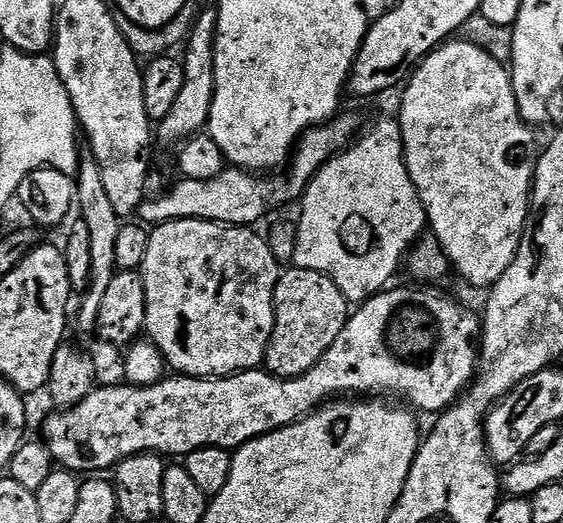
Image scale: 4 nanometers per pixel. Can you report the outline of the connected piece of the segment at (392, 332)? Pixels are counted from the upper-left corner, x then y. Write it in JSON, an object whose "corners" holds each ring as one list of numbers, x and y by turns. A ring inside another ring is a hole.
{"corners":[[415,286,419,288,395,288,388,287,386,290,379,292,376,296,371,296,363,301,348,315,345,326,341,330,341,334,337,338,337,342,333,342,333,346,329,346,329,350,325,350,325,354,319,359,311,369,305,374,293,377,292,380,282,380,279,376,272,376,266,370,252,370,249,372,237,372,233,376,225,376,222,378,200,378,197,376,184,376,182,374,171,374,166,378,159,380,153,385,134,386,128,382,120,382,121,384,111,384,108,388,103,386,96,387,95,391,89,393,82,402,74,404,73,407,66,410,56,411,56,416,51,416,43,424,42,439,47,445,47,453,51,455,52,461,60,469,76,474,99,474,102,468,107,470,114,469,119,461,129,458,130,456,141,456,144,454,166,454,168,457,179,456,185,458,193,450,198,448,225,448,228,450,242,449,243,445,251,443,252,440,259,436,269,434,278,428,284,428,290,424,296,424,303,417,314,412,316,408,336,399,347,398,352,394,383,394,379,392,388,392,388,397,399,398,395,396,404,396,406,403,412,409,423,412,442,413,451,407,468,388,471,387,479,367,479,347,481,344,481,320,478,315,475,316,467,308,462,308,457,301,451,296,446,296,443,292,438,292,435,286]]}

